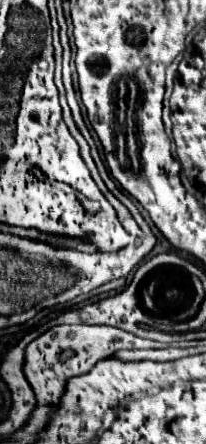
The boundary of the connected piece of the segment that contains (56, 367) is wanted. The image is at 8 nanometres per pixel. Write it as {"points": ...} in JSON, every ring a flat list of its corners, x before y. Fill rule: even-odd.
{"points":[[75,324,75,326,53,326,39,338,35,338,27,348,25,348,25,366,23,374,27,382,31,384,37,404,33,412,29,414,25,426,41,422,47,422,47,414,59,404,59,396,65,390,65,382,73,376,87,374,101,358,113,356,119,350,125,348,163,348,167,344,159,344,153,340,143,340,137,338,121,328,113,326,87,326,87,324]]}

